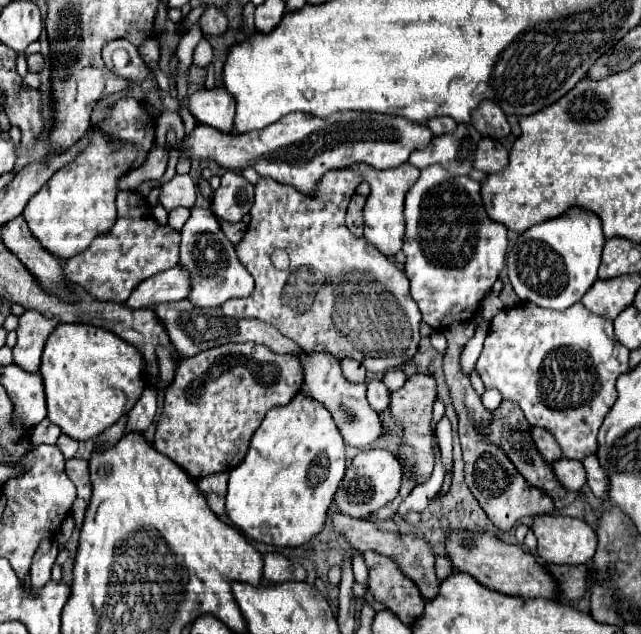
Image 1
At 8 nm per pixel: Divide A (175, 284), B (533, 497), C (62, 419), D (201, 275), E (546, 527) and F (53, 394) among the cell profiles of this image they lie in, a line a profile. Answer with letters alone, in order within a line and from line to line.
A
B
C F
D
E

